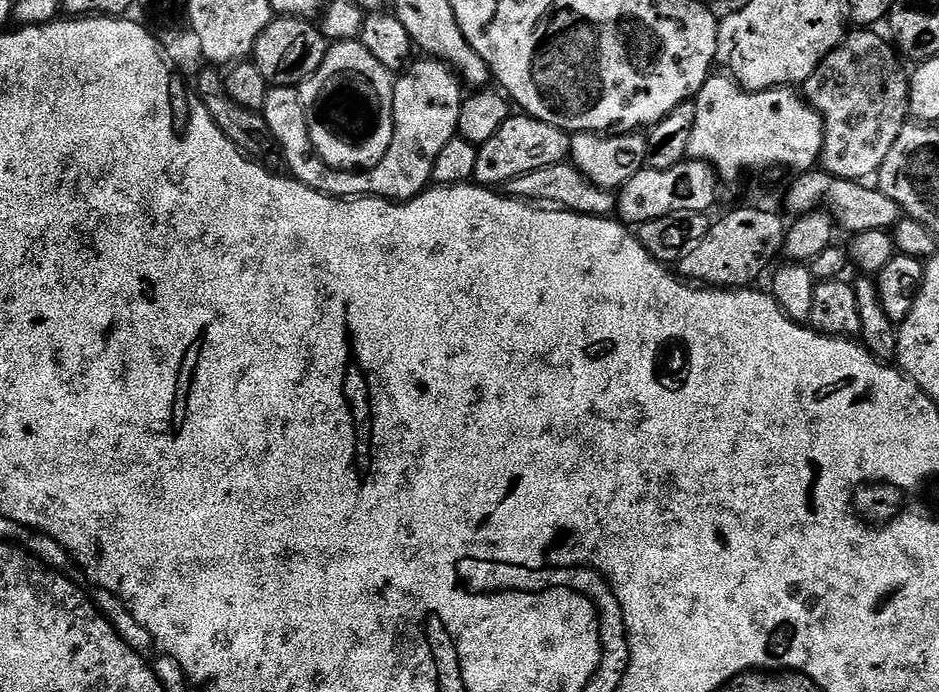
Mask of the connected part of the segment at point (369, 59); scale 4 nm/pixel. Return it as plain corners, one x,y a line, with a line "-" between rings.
359,39
341,40
328,49
322,66
313,76
301,80
298,85
302,110
306,114
306,126
317,154
332,168
341,170
367,170
373,168
390,150
394,138
394,83
393,73
370,50
363,48

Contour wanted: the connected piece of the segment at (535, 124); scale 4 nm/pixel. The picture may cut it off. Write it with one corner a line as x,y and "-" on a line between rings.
512,114
506,122
502,122
502,126
498,126
494,138
479,145
479,150
475,183
502,186
508,180
530,174
530,170
565,163
572,150
572,136
558,126
550,126
550,122
542,122
527,114

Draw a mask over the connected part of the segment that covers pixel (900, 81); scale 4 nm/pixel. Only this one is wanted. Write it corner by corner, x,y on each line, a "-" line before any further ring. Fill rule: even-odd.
873,30
856,31
860,32
849,31
844,41
820,63
818,70
810,74
810,78
802,86
802,95
824,123
819,167
831,176
864,182
869,179
867,176
883,169
886,154
890,154
890,146
898,142
898,134
902,134
904,125
909,123
910,76
906,68
904,72
903,66
900,65
901,57
891,43
878,38

